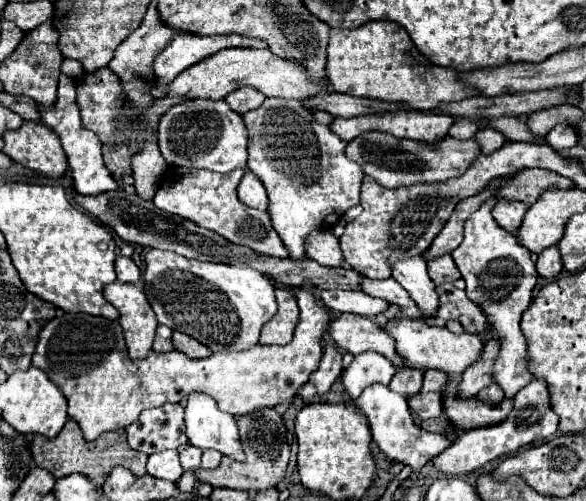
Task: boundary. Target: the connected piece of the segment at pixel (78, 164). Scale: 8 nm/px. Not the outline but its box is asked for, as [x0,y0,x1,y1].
[39,74,133,196]

